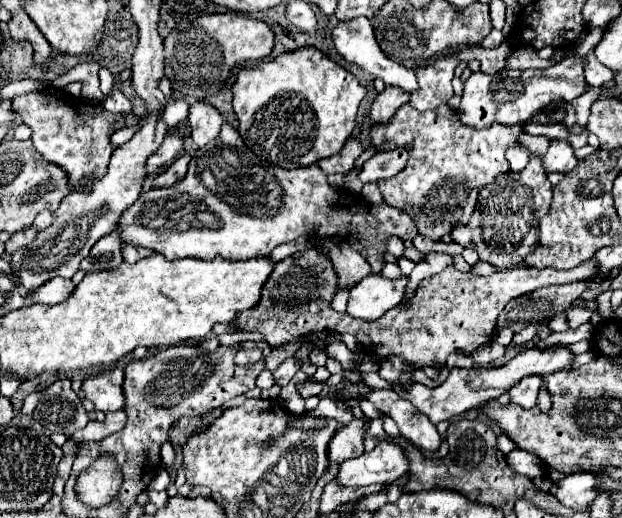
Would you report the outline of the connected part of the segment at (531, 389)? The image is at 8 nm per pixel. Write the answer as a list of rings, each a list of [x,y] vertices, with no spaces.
[[[526,377],[524,381],[516,383],[508,393],[510,393],[510,399],[514,405],[532,409],[536,405],[538,389],[540,389],[540,377]]]

